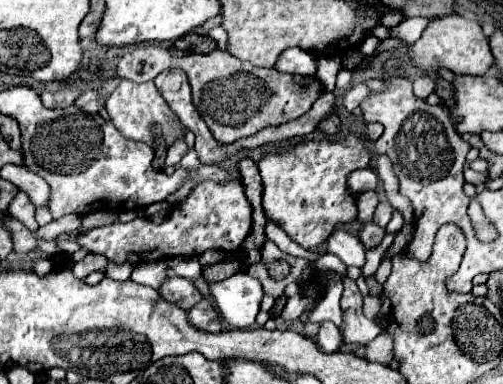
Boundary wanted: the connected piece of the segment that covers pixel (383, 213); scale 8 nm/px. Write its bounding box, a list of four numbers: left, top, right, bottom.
[374,201,392,225]

